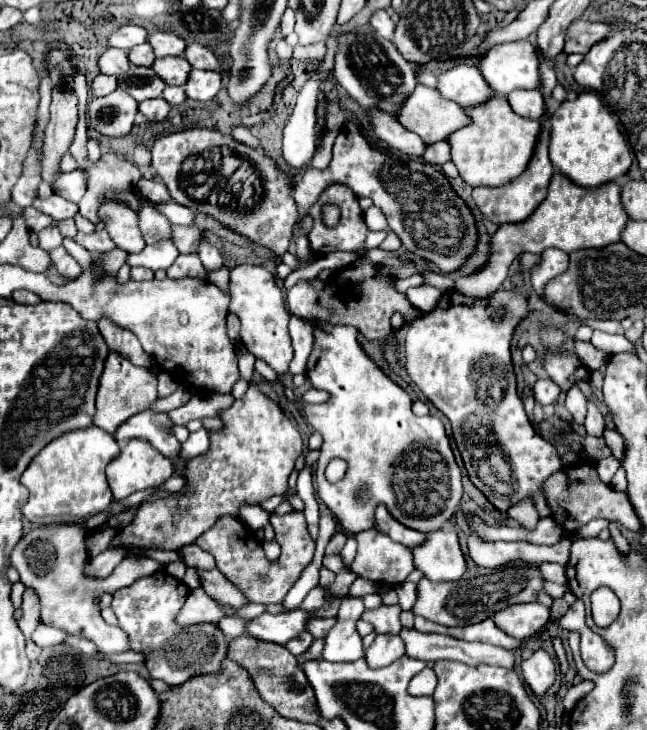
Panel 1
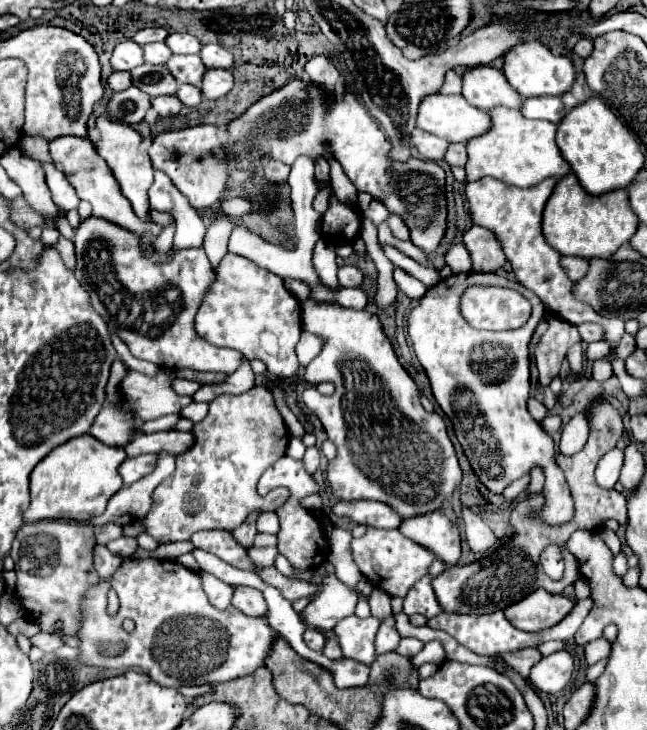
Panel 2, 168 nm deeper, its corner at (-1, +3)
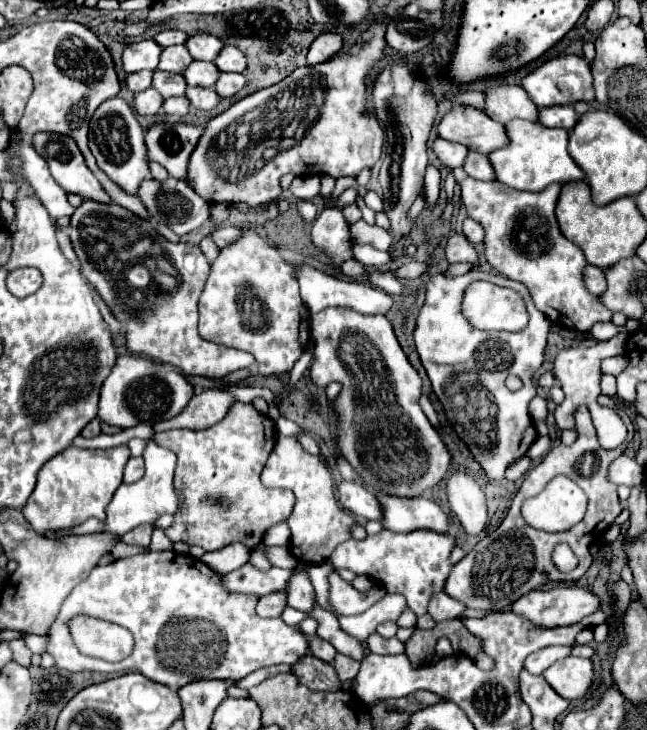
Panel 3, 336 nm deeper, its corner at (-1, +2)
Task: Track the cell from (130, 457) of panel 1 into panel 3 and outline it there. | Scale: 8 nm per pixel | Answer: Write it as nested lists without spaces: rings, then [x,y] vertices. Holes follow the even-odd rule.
[[[131,457],[129,463],[125,465],[125,477],[123,477],[123,481],[125,481],[125,483],[135,483],[135,481],[139,481],[139,479],[143,477],[143,469],[145,469],[143,457]]]

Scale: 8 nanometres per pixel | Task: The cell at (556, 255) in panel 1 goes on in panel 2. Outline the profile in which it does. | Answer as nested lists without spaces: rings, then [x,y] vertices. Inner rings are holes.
[[[563,256],[563,268],[567,270],[567,274],[571,276],[573,282],[579,282],[581,278],[585,278],[585,274],[589,270],[589,260],[583,260],[577,256]]]

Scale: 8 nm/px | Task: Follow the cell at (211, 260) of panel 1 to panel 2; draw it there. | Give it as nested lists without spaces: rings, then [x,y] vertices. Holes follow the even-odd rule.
[[[155,172],[155,182],[149,188],[151,208],[169,212],[175,218],[175,242],[173,248],[197,248],[205,238],[205,224],[201,222],[197,210],[187,202],[187,198],[175,188],[167,174]]]

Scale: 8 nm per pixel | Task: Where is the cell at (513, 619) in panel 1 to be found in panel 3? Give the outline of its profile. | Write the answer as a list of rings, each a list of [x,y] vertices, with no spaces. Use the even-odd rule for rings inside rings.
[[[557,587],[551,591],[531,591],[513,603],[513,613],[537,627],[561,627],[581,621],[599,609],[599,597],[583,587]]]

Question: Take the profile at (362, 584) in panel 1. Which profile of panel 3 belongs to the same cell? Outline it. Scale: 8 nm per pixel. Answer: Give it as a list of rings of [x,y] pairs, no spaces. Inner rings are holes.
[[[331,571],[327,581],[329,581],[329,605],[335,615],[359,615],[387,593],[379,583],[375,583],[369,593],[361,593],[351,583],[343,581],[337,571]]]

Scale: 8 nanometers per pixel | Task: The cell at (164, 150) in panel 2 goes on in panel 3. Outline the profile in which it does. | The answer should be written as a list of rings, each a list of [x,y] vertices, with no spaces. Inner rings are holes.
[[[175,123],[171,127],[155,125],[145,135],[149,159],[163,165],[171,177],[191,185],[191,181],[187,181],[187,159],[191,157],[201,135],[203,127],[185,123]]]

